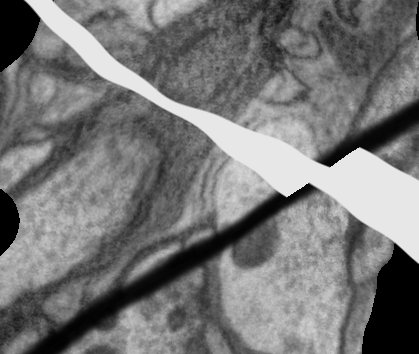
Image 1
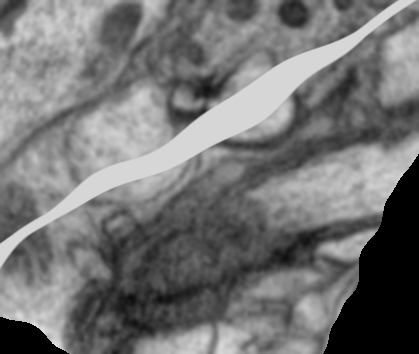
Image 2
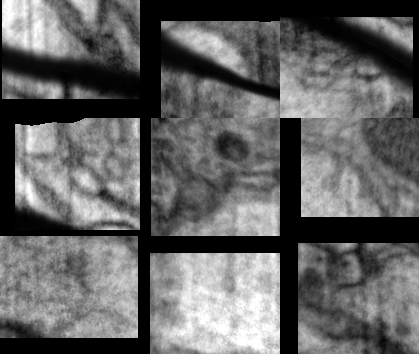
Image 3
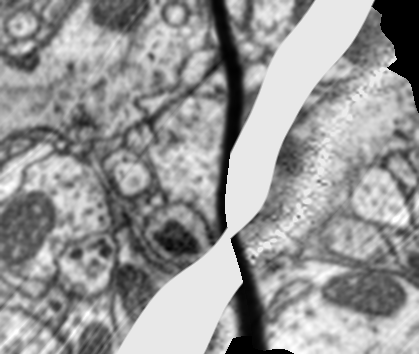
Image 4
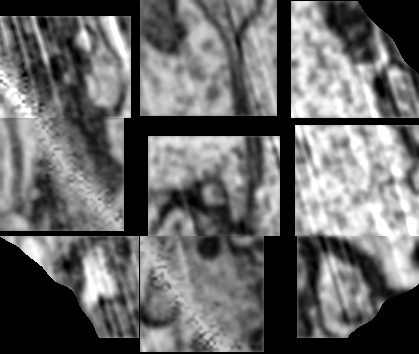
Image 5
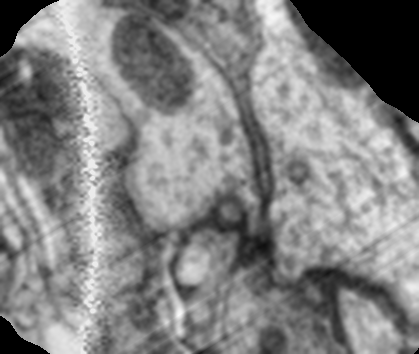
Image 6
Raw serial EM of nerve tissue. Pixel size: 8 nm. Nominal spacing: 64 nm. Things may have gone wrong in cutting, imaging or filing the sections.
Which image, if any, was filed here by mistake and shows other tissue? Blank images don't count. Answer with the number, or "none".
4

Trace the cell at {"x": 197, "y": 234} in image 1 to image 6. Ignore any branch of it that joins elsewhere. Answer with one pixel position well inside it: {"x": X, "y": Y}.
{"x": 232, "y": 211}

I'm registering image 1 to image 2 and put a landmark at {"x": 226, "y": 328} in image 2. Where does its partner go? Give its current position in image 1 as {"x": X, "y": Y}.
{"x": 141, "y": 26}

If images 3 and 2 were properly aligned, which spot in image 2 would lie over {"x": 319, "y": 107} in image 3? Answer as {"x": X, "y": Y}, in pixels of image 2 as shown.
{"x": 89, "y": 211}

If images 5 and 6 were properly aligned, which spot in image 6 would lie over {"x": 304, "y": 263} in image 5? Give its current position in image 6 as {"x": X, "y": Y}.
{"x": 328, "y": 301}

